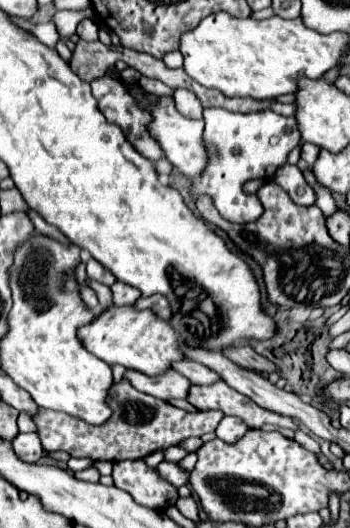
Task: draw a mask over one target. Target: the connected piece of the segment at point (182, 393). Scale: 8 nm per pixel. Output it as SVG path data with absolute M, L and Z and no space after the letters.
M125 370L123 378L127 378L133 388L145 394L151 394L155 398L163 398L163 400L187 398L187 392L191 386L191 382L175 370L171 370L171 374L157 374L155 378L147 374L139 374L135 370Z

